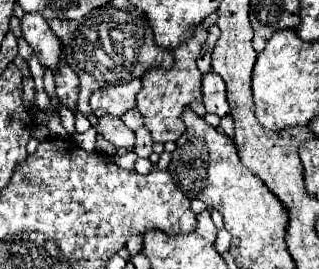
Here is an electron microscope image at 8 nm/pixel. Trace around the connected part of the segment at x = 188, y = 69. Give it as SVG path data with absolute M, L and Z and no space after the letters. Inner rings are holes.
M197 24L197 26L193 26L191 36L185 42L181 42L181 46L177 46L173 50L173 54L175 54L173 68L169 68L169 70L165 70L165 68L145 70L145 74L141 78L143 88L137 94L137 110L143 114L145 126L149 128L153 142L161 142L161 144L175 142L183 134L183 130L185 130L183 108L185 106L193 106L193 108L197 106L197 114L205 116L201 96L197 96L197 92L201 92L201 78L203 76L201 76L197 64L195 64L197 56L201 54L201 48L203 48L205 40L207 40L207 28ZM199 106L201 106L201 112L199 112Z

